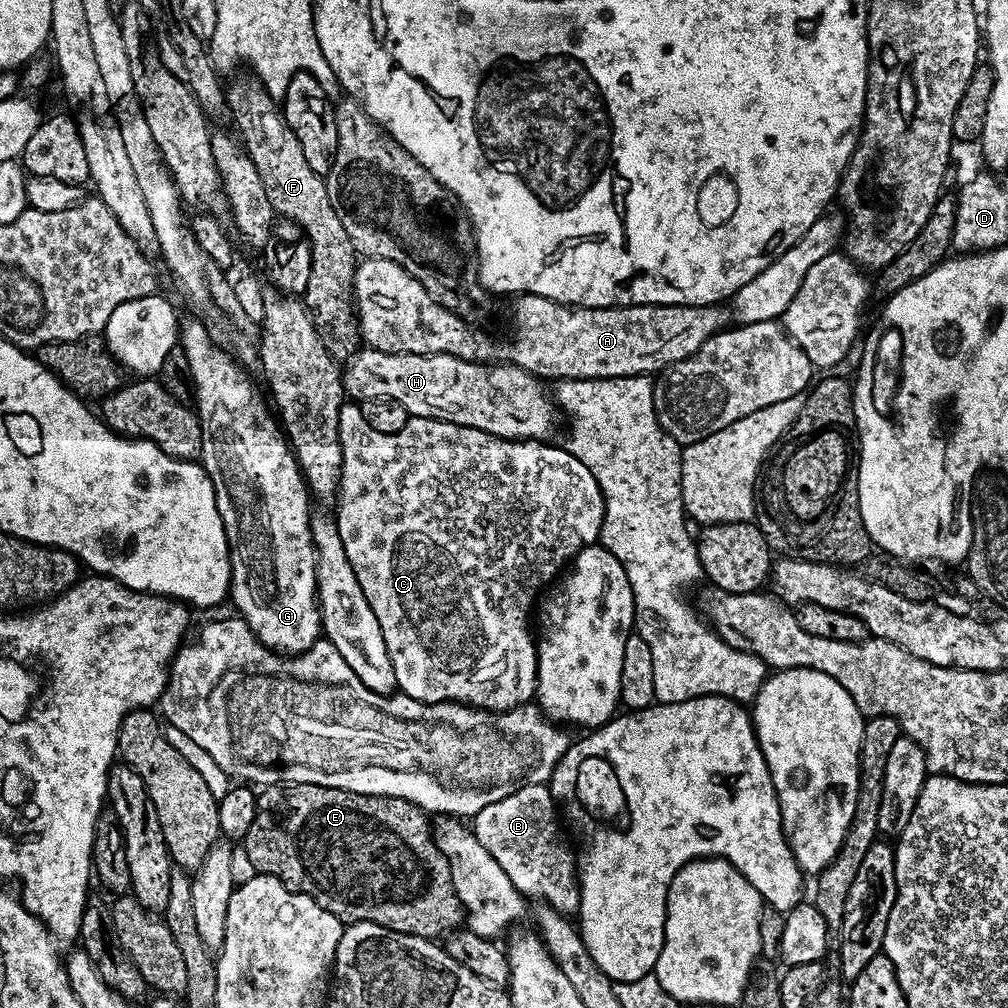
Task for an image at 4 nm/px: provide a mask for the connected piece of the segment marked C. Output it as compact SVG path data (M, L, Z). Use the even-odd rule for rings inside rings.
M345 402L340 407L338 434L342 466L340 487L334 501L336 529L342 538L346 558L354 570L354 578L358 578L362 594L366 594L366 602L370 602L370 610L374 610L378 626L382 626L382 638L394 666L396 688L404 691L410 699L421 700L424 704L461 700L473 709L483 708L485 712L505 712L529 703L536 695L537 641L533 629L532 632L528 629L528 615L531 612L533 615L538 597L561 575L562 569L578 555L581 548L599 541L600 527L604 521L604 495L600 493L594 474L590 474L590 470L582 466L582 462L578 462L567 447L555 448L552 442L538 440L503 440L482 430L421 416L409 416L402 430L382 434L371 428L366 418L362 418L362 410L356 402Z

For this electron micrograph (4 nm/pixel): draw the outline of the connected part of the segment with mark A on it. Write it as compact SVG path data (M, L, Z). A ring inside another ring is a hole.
M364 258L357 263L352 279L354 311L360 325L360 339L380 352L410 354L450 354L477 362L507 362L526 370L544 382L557 380L598 380L615 376L659 374L674 362L697 352L715 332L729 323L730 316L720 306L695 304L625 304L619 308L578 308L559 304L550 298L520 294L512 308L512 333L508 340L491 340L461 316L446 310L402 266L389 260Z

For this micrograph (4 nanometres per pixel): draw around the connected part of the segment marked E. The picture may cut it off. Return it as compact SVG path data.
M274 784L265 787L257 795L254 822L250 825L248 833L244 835L242 847L250 856L250 861L256 867L257 873L265 876L277 876L292 891L301 892L310 898L314 898L314 902L318 902L318 906L322 906L322 910L330 910L330 914L337 916L341 922L348 924L374 922L378 926L389 928L395 932L410 934L411 936L423 936L425 940L436 940L461 927L460 899L452 885L450 868L446 858L436 845L433 825L424 809L408 800L403 800L397 796L367 796L357 792L347 792L341 788L327 788L317 784Z

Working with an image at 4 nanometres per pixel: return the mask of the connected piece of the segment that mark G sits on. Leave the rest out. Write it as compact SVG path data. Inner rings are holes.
M192 320L188 325L183 325L182 328L182 346L186 350L186 358L190 358L190 372L194 374L194 382L196 383L196 391L194 393L194 408L198 413L200 418L200 425L202 426L202 450L200 451L199 459L202 461L202 467L204 469L204 473L208 475L210 478L210 482L214 486L214 494L216 495L216 505L218 506L218 514L222 518L222 522L224 523L224 529L226 530L226 538L228 539L228 557L230 558L230 562L232 563L232 586L230 589L230 600L231 603L236 603L236 608L238 611L239 619L242 619L247 622L250 626L250 630L252 633L258 637L260 641L263 642L268 648L272 649L273 652L277 654L299 654L301 652L305 652L308 648L312 647L313 644L316 643L317 640L321 639L322 629L320 627L320 610L318 607L318 601L316 599L316 546L312 542L312 516L310 515L310 511L308 512L308 500L310 501L310 494L306 489L306 485L304 483L303 477L300 475L299 465L296 463L296 457L293 456L292 451L290 449L290 445L281 429L277 426L277 423L271 420L268 417L268 408L269 405L266 403L264 405L264 400L262 397L256 393L256 388L252 385L252 380L247 376L245 369L241 367L239 363L235 359L232 360L227 356L226 353L223 352L222 349L216 348L215 344L212 342L212 336L208 333L207 328L199 324L198 321Z

